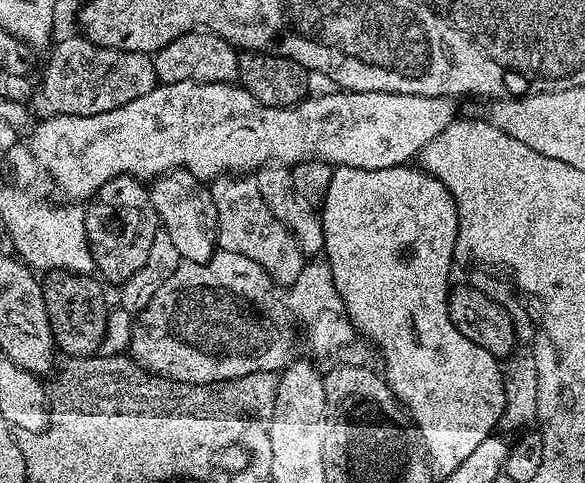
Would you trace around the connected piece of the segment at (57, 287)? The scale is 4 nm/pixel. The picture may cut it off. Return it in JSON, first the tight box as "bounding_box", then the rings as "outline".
{"bounding_box":[41,271,109,357],"outline":[[[53,271],[44,278],[41,290],[47,307],[54,346],[62,349],[65,357],[91,357],[105,341],[109,329],[109,309],[105,306],[102,282],[88,273]]]}

